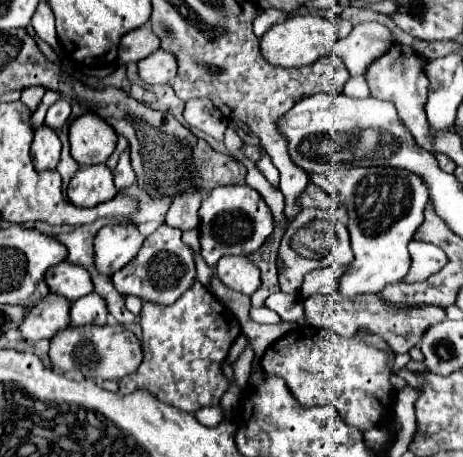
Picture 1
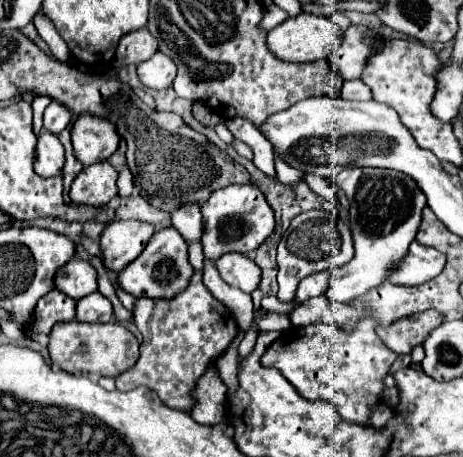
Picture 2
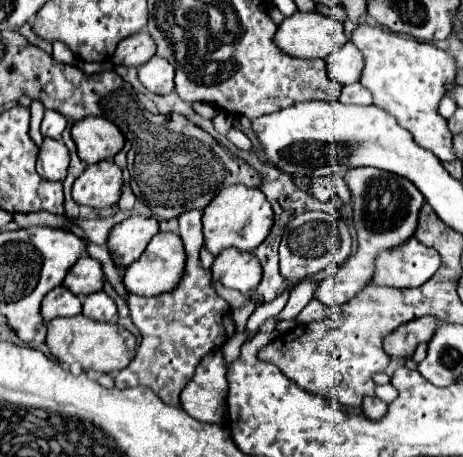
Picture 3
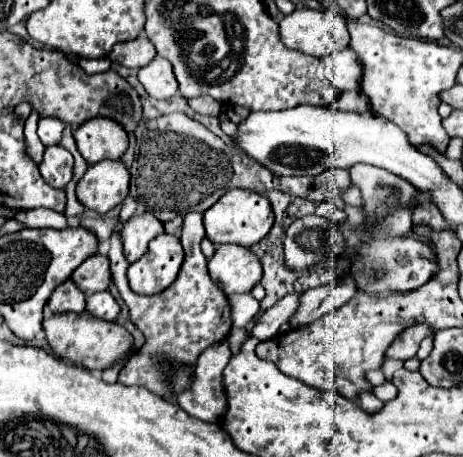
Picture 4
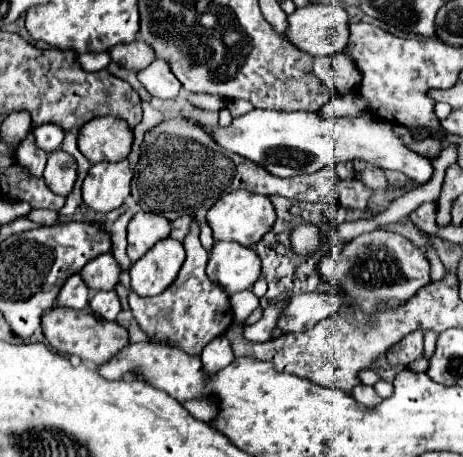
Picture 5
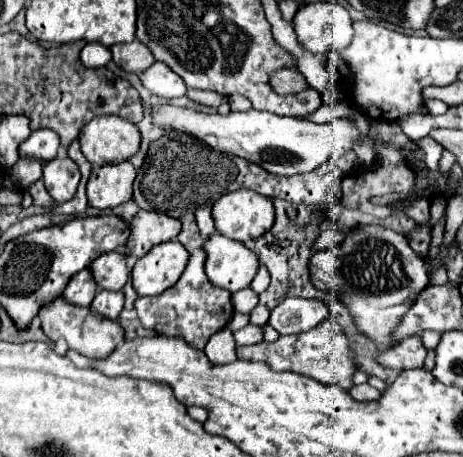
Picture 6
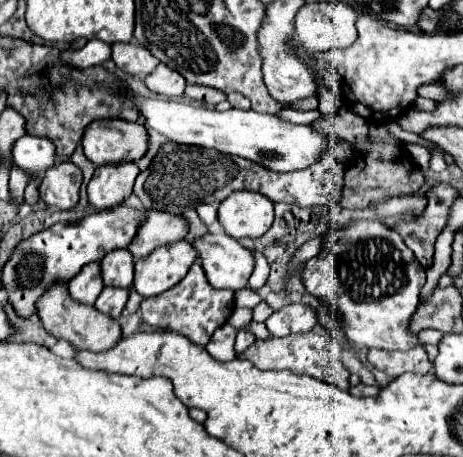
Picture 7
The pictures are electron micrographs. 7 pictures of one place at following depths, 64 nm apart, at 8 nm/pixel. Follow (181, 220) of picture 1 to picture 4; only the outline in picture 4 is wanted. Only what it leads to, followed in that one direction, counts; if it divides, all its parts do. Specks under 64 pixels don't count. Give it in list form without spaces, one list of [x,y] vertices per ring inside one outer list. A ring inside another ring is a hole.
[[[190,212],[188,216],[184,216],[184,224],[182,224],[180,240],[182,240],[186,258],[184,258],[184,264],[180,268],[176,282],[170,288],[166,288],[162,294],[138,296],[130,290],[128,280],[126,280],[128,262],[122,254],[122,242],[118,238],[118,232],[112,232],[110,252],[108,252],[108,260],[112,264],[112,280],[130,310],[130,320],[146,338],[144,346],[120,370],[120,376],[118,376],[120,384],[144,386],[150,392],[154,392],[166,400],[174,400],[176,394],[170,388],[172,370],[176,370],[176,366],[194,366],[198,356],[208,346],[218,344],[228,338],[228,334],[232,330],[230,302],[228,302],[228,296],[208,276],[206,258],[200,250],[202,238],[204,238],[202,214]]]

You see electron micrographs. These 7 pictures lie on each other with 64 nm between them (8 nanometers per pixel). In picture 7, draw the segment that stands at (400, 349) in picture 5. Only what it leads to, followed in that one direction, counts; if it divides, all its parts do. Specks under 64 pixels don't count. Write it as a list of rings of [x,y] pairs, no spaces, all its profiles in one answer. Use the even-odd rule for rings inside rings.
[[[418,344],[416,348],[410,348],[408,352],[400,352],[400,350],[376,350],[372,348],[368,352],[368,360],[374,364],[374,368],[392,374],[392,376],[400,376],[404,372],[430,372],[432,364],[428,362],[426,350],[422,344]]]

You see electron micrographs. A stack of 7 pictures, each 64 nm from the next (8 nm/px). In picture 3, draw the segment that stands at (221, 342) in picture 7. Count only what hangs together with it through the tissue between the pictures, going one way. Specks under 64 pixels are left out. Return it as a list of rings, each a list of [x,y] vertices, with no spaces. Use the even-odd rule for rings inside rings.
[[[216,350],[208,354],[190,384],[182,390],[180,400],[182,408],[196,418],[198,422],[224,422],[226,418],[226,394],[228,394],[228,380],[226,368],[222,360],[222,352]]]

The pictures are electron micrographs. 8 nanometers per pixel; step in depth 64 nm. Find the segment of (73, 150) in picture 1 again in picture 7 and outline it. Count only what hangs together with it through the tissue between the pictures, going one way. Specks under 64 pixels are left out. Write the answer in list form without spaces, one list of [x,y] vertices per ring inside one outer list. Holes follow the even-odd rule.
[[[102,118],[88,124],[82,148],[86,158],[96,166],[134,162],[146,152],[148,134],[140,122]]]

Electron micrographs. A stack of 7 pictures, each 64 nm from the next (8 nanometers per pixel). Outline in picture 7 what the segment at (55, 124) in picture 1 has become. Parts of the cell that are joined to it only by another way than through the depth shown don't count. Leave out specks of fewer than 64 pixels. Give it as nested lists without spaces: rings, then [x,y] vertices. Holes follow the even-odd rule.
[[[26,134],[20,140],[16,140],[16,144],[12,148],[12,156],[14,156],[16,166],[24,168],[26,172],[30,172],[34,176],[34,180],[26,186],[26,192],[24,192],[24,202],[32,206],[38,202],[36,188],[40,184],[40,176],[46,172],[46,168],[56,164],[56,146],[46,136],[28,136]]]

